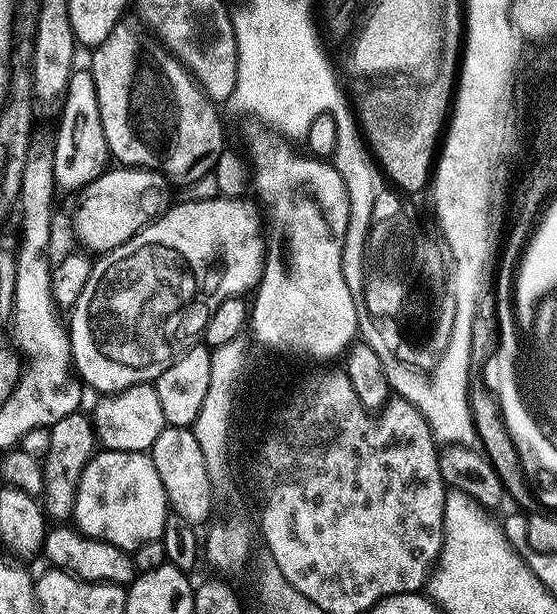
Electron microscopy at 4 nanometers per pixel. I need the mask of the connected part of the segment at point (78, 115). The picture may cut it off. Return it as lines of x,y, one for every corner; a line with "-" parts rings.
77,68
71,73
62,99
58,122
54,135
55,185
62,193
76,193
105,173
111,160
102,118
99,116
98,92
90,69

